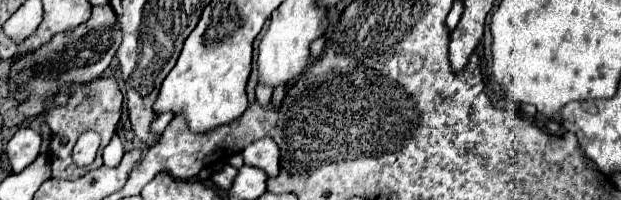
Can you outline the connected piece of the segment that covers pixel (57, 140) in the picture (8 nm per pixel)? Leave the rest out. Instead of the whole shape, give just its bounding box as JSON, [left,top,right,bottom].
[43,76,123,180]

